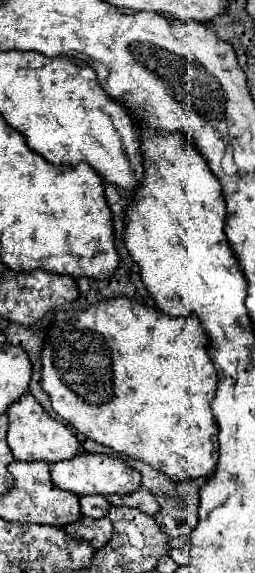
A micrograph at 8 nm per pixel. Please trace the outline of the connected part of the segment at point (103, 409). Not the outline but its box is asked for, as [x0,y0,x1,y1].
[41,295,217,483]

